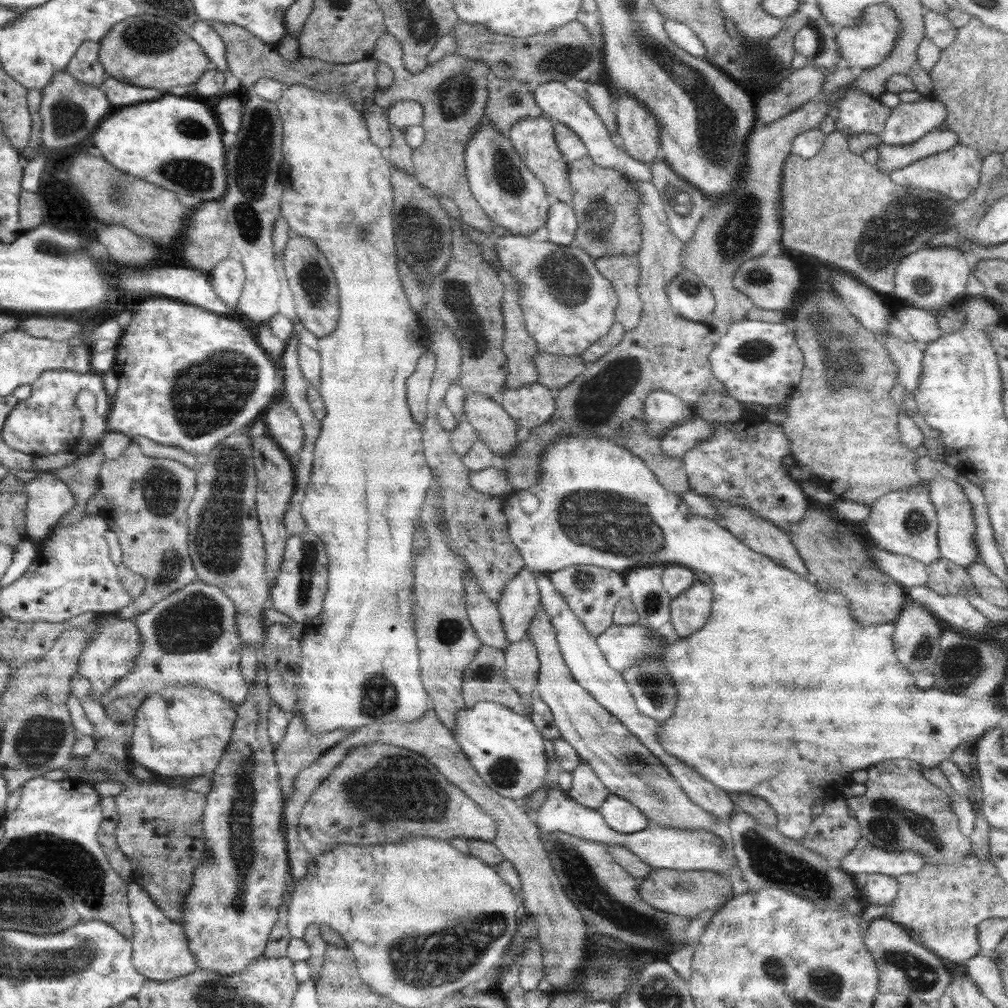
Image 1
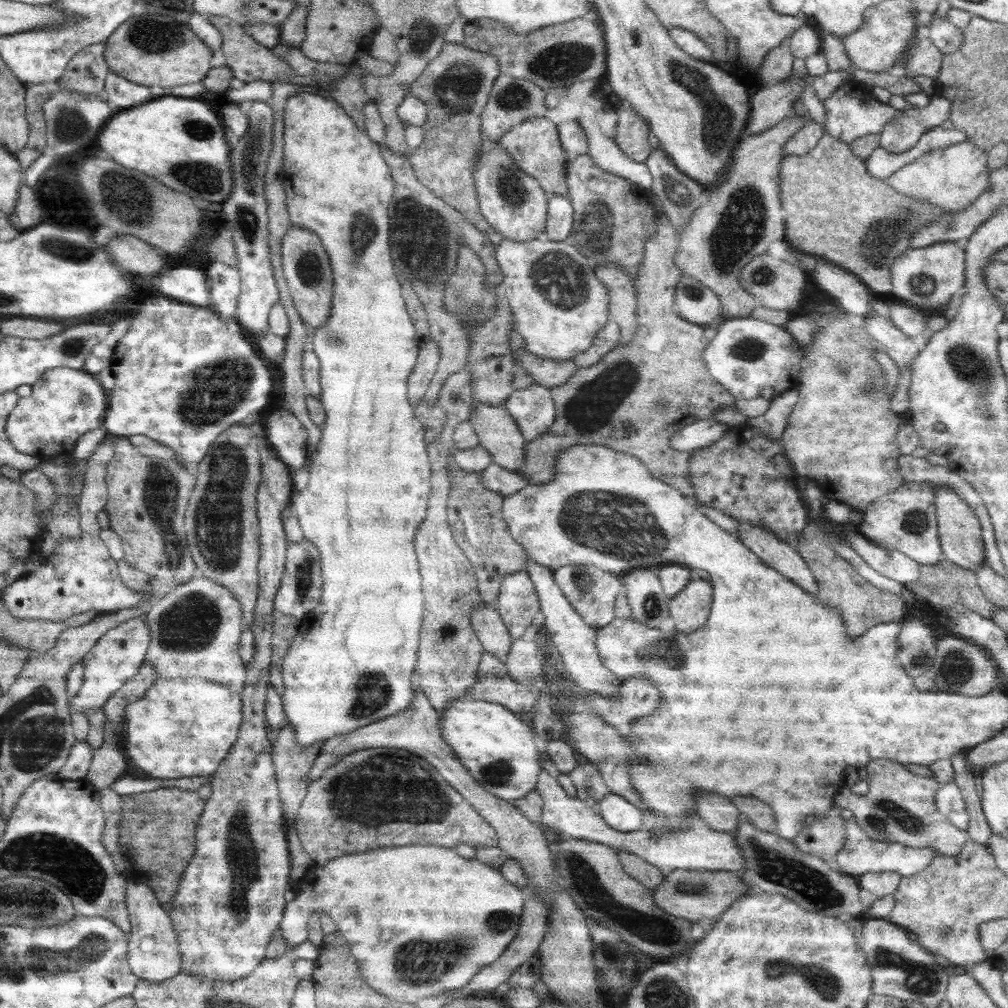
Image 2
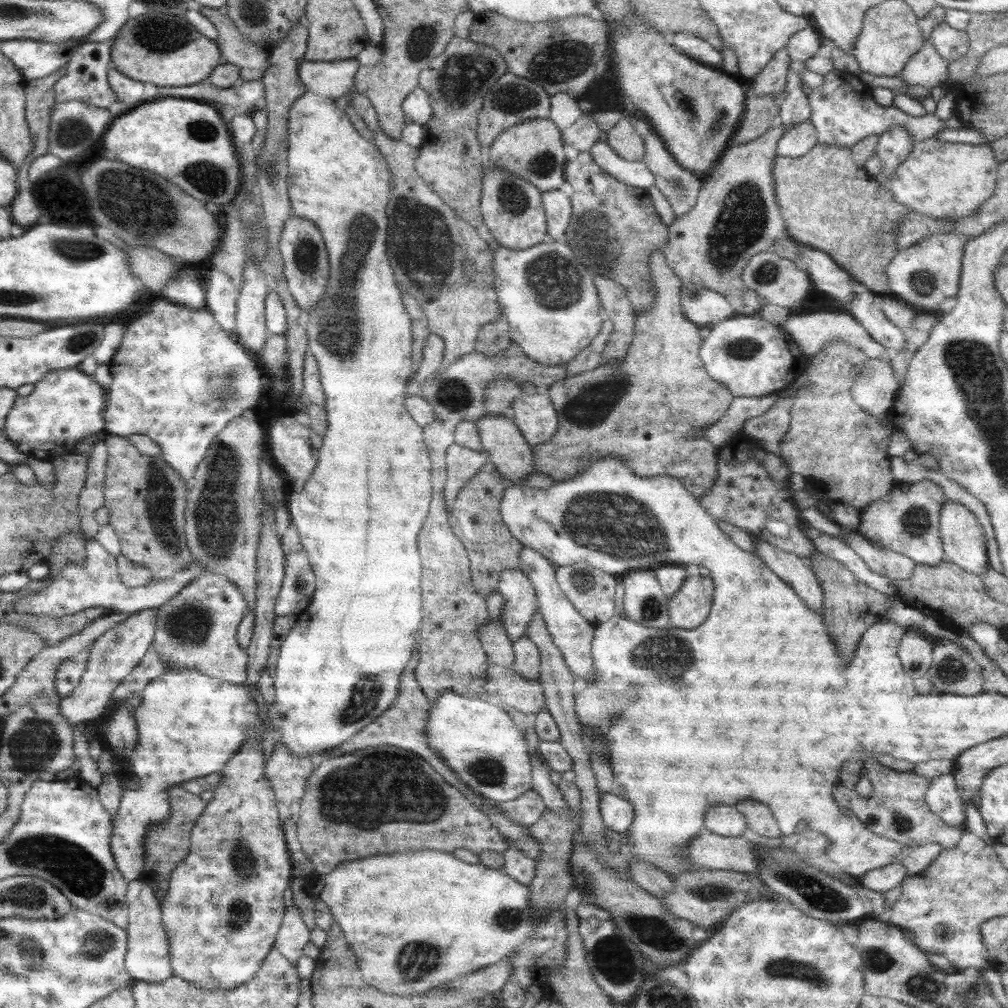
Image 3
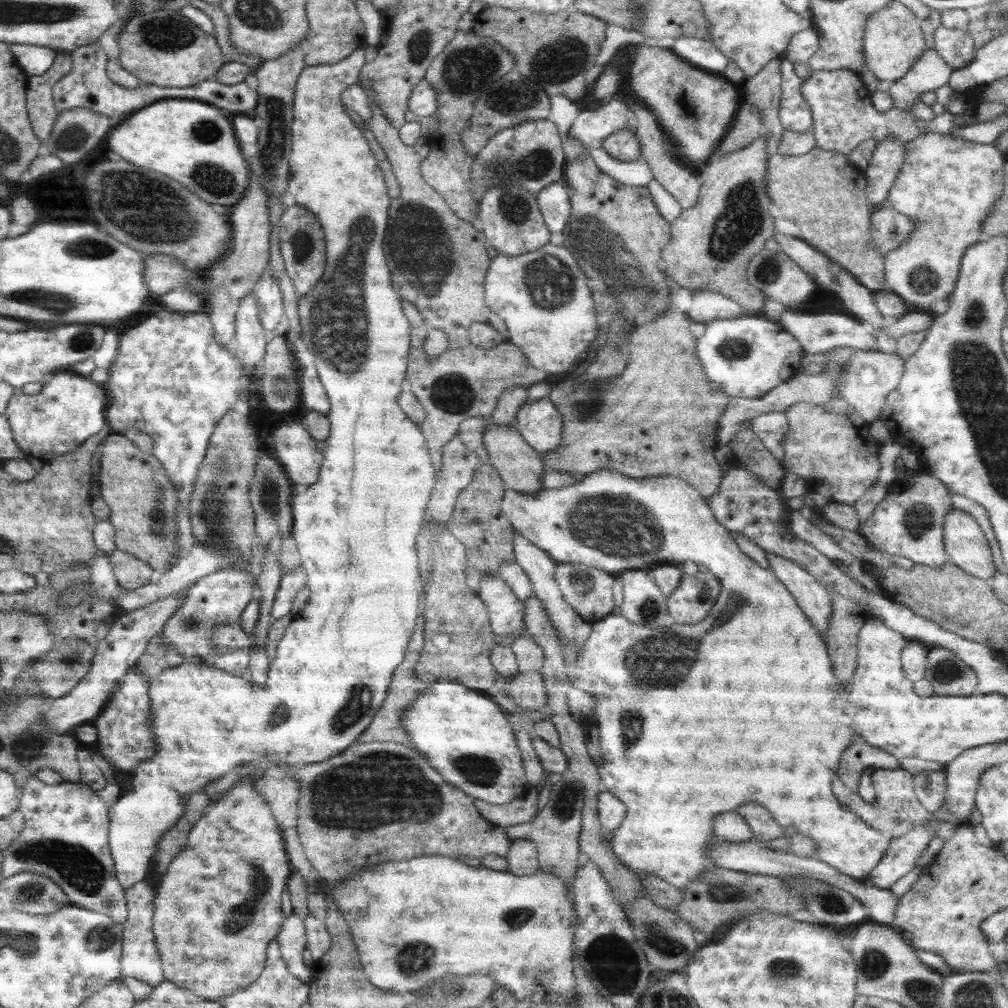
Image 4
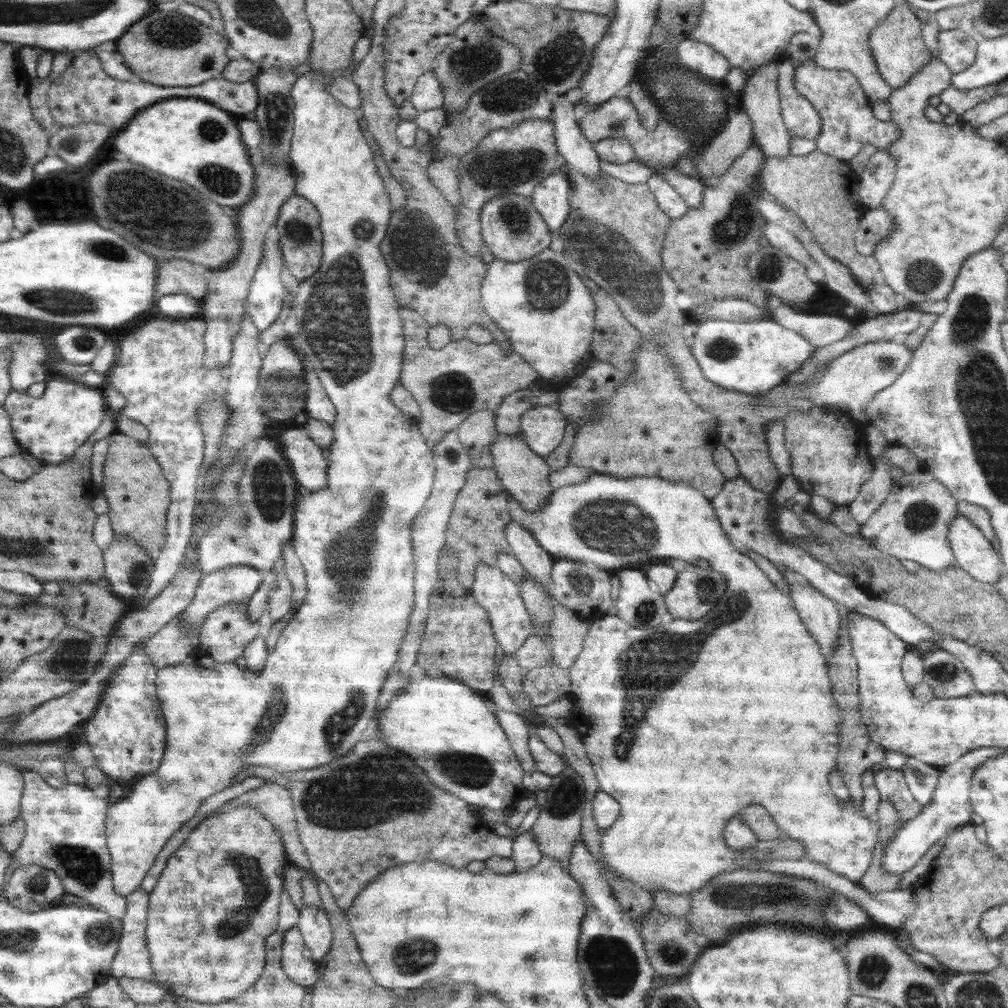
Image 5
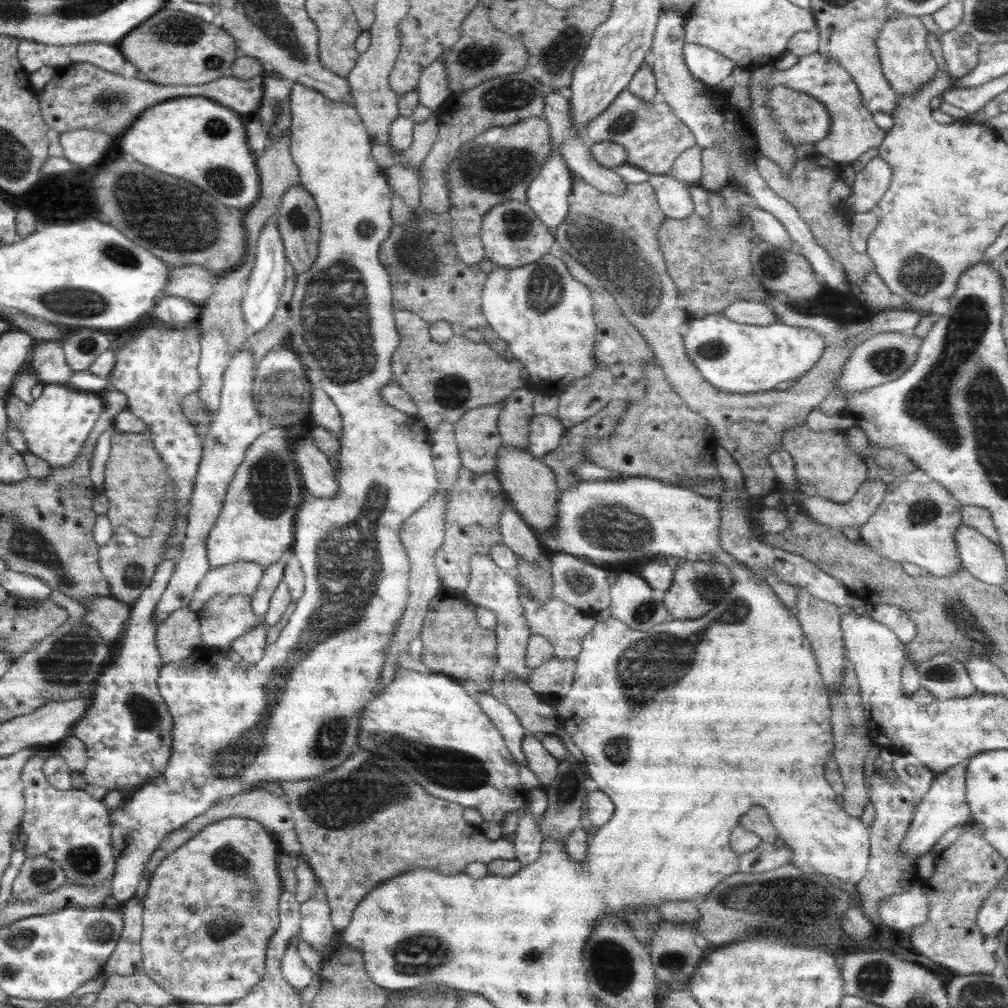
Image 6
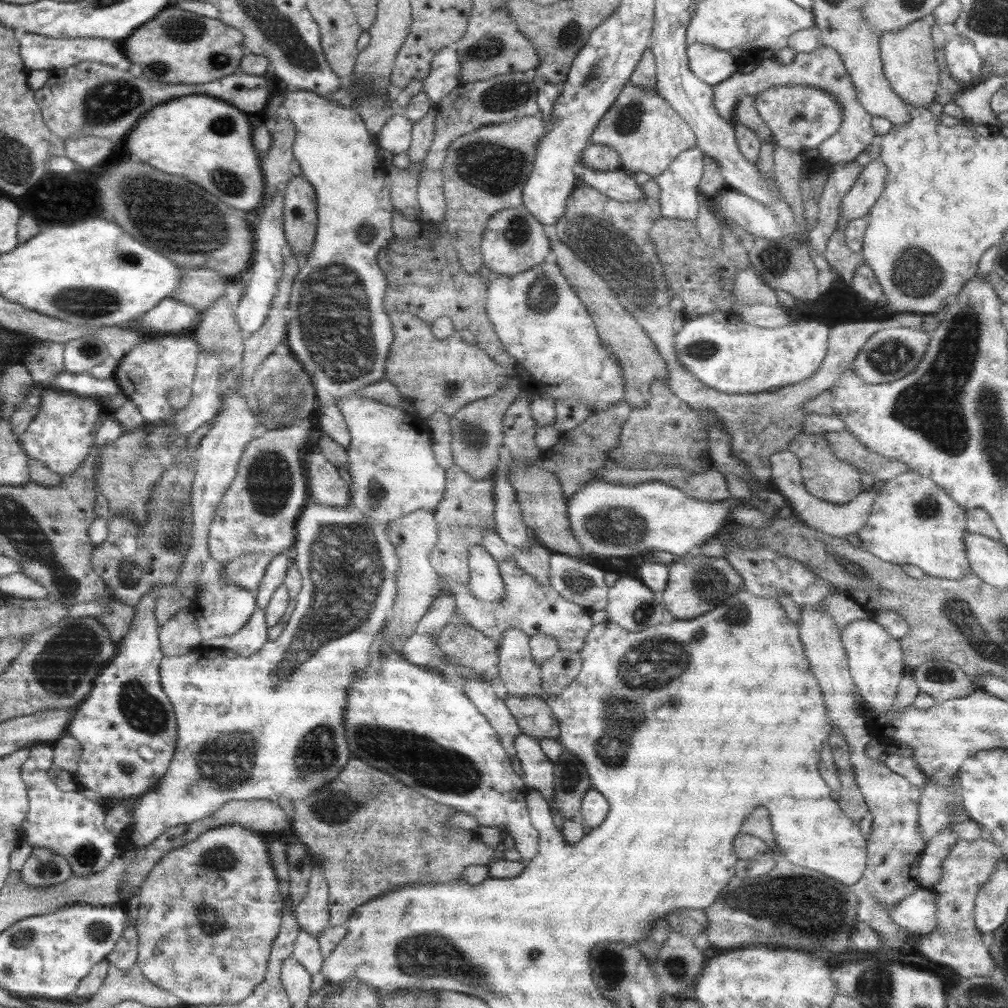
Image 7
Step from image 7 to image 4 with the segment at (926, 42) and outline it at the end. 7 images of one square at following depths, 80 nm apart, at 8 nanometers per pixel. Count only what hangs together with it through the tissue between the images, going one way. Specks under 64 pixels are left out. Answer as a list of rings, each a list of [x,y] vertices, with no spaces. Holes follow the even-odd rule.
[[[892,1],[887,4],[887,7],[882,7],[879,11],[873,12],[873,15],[866,22],[863,34],[863,59],[865,67],[869,68],[869,71],[873,72],[876,78],[879,78],[882,82],[888,82],[888,84],[902,78],[908,72],[908,69],[911,68],[912,64],[915,63],[915,60],[918,60],[927,49],[924,35],[920,28],[922,21],[907,6],[898,1]]]

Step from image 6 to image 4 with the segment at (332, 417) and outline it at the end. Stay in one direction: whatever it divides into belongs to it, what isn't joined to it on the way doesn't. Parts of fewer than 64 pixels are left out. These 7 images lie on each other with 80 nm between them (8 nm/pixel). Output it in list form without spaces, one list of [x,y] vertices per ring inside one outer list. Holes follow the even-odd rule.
[[[313,364],[301,368],[300,385],[300,402],[303,409],[315,410],[327,416],[330,401]]]

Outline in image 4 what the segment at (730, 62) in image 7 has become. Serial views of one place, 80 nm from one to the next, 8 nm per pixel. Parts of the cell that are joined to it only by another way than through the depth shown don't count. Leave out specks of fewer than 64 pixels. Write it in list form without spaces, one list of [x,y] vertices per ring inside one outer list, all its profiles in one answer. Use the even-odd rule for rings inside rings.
[[[683,36],[670,40],[668,47],[685,63],[691,64],[708,74],[723,76],[729,58],[724,56],[710,40]]]

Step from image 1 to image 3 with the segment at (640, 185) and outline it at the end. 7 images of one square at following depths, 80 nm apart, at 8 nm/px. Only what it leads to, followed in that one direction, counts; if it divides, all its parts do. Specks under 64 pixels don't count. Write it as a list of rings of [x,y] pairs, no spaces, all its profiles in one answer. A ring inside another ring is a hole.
[[[662,249],[652,252],[649,272],[656,298],[650,308],[640,311],[635,317],[635,333],[626,356],[616,364],[567,376],[544,389],[558,415],[558,428],[548,442],[531,445],[534,468],[536,473],[565,481],[576,476],[594,459],[616,457],[626,461],[638,476],[680,479],[687,486],[687,491],[699,498],[712,488],[717,479],[718,448],[705,439],[703,430],[726,414],[735,396],[705,370],[699,356],[703,339],[698,333],[698,325],[680,311],[682,280],[666,264]]]

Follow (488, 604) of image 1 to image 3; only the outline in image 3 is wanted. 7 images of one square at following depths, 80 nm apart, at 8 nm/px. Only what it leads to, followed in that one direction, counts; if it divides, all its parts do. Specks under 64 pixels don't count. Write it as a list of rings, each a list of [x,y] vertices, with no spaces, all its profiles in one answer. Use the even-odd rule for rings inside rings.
[[[496,621],[482,625],[478,630],[478,638],[486,656],[494,665],[511,668],[514,662],[513,643],[508,638],[505,628]]]

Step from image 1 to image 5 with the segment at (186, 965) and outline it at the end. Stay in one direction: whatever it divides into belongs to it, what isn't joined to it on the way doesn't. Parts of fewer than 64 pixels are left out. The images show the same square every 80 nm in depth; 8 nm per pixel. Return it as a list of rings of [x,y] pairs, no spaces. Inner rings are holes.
[[[138,887],[126,898],[126,914],[118,950],[112,961],[114,978],[136,978],[159,983],[154,978],[150,951],[146,944],[149,894]]]

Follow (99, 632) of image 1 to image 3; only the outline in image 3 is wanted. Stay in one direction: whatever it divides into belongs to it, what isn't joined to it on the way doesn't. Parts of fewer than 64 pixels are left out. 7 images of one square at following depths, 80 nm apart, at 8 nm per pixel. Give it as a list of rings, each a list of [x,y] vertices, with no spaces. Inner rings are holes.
[[[152,608],[132,613],[126,620],[119,622],[95,640],[79,685],[70,695],[61,699],[58,706],[60,716],[70,723],[71,727],[80,723],[87,724],[108,712],[115,688],[134,670],[153,644],[158,611],[157,608]]]

